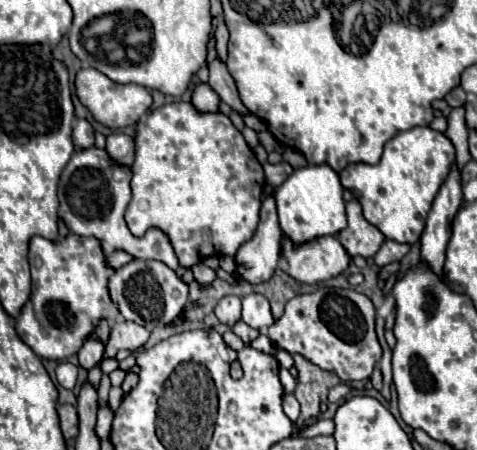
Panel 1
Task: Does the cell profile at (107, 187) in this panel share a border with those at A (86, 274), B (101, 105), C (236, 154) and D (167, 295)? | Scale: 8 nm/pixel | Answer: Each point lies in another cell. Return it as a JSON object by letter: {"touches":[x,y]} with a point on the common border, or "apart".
{"A":{"touches":[93,237]},"B":"apart","C":{"touches":[150,227]},"D":{"touches":[167,265]}}

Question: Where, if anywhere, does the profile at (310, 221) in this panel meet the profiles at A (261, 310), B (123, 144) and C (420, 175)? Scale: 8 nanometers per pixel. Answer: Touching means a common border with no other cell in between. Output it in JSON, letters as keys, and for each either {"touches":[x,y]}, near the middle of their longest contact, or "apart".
{"A":"apart","B":"apart","C":{"touches":[340,181]}}

